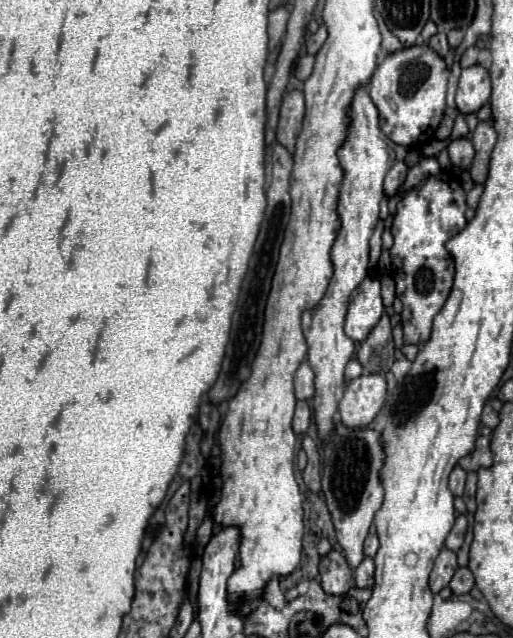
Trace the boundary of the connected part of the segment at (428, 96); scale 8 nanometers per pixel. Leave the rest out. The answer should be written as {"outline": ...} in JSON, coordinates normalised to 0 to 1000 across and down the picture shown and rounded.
{"outline":[[[834,69],[752,85],[717,132],[717,147],[741,179],[741,204],[780,229],[834,223],[869,176],[873,122],[877,110],[869,107],[869,97]]]}

